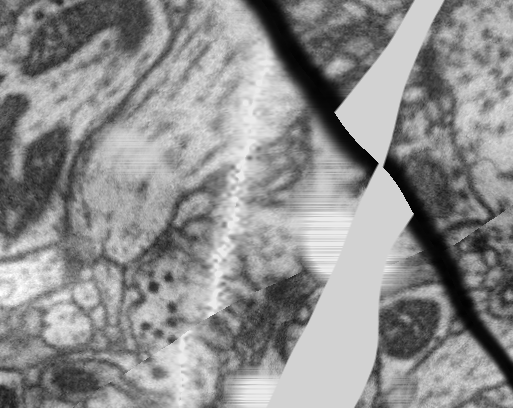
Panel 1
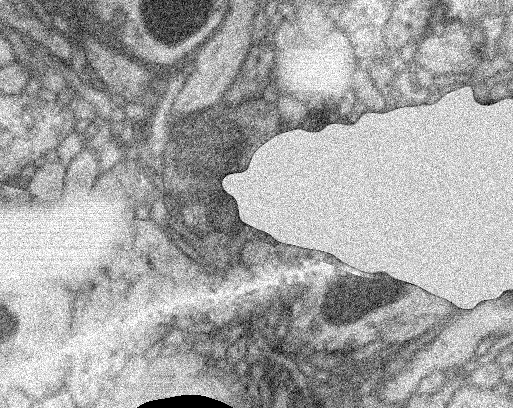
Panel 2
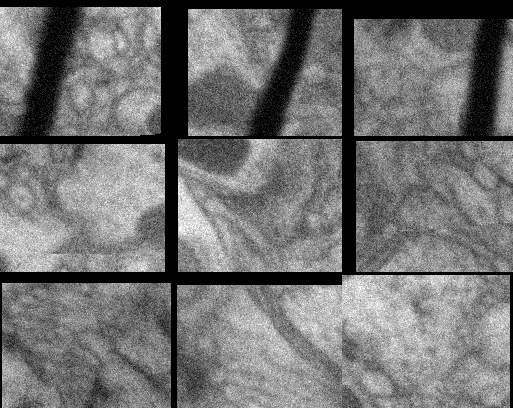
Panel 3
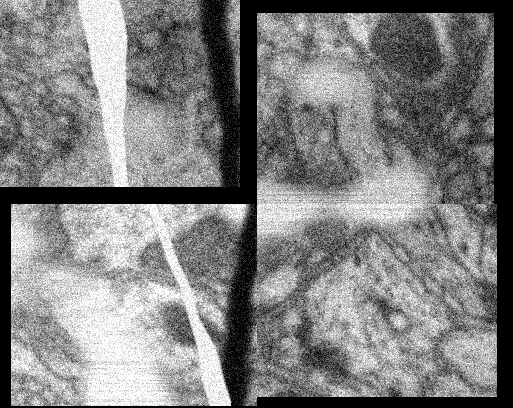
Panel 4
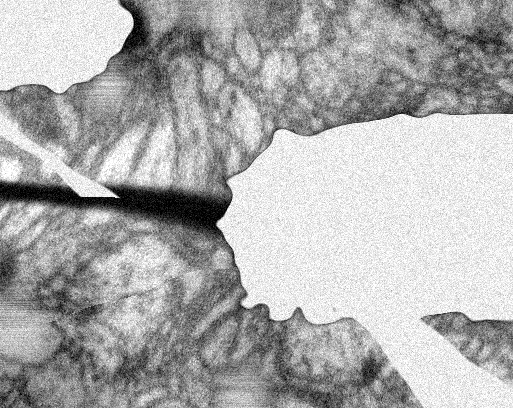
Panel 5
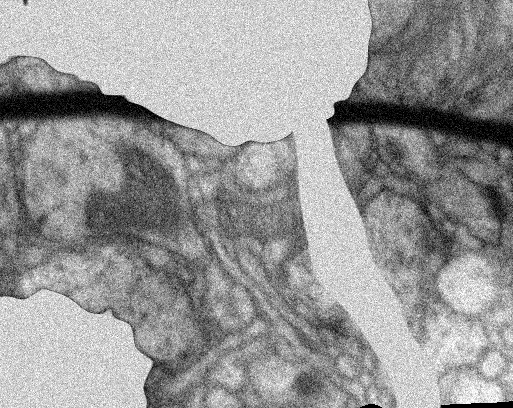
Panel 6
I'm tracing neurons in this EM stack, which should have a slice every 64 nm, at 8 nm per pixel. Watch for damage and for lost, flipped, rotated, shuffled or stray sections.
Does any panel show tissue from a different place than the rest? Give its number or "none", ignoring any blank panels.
1

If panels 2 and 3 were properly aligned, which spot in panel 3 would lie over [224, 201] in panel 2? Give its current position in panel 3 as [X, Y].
[321, 90]

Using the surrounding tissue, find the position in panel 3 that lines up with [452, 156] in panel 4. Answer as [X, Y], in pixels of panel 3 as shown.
[282, 243]

